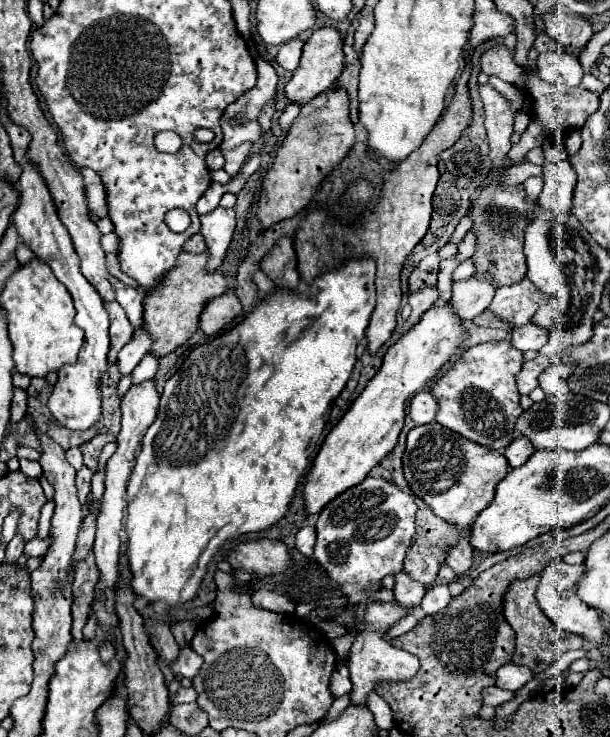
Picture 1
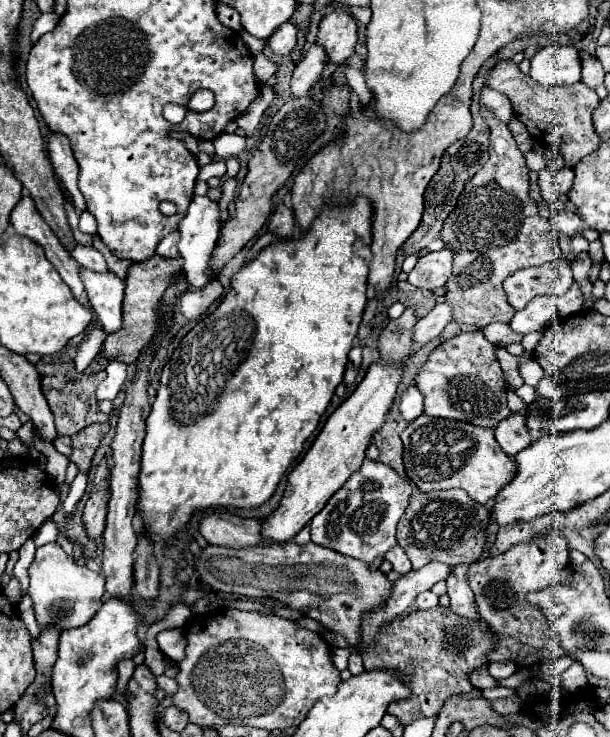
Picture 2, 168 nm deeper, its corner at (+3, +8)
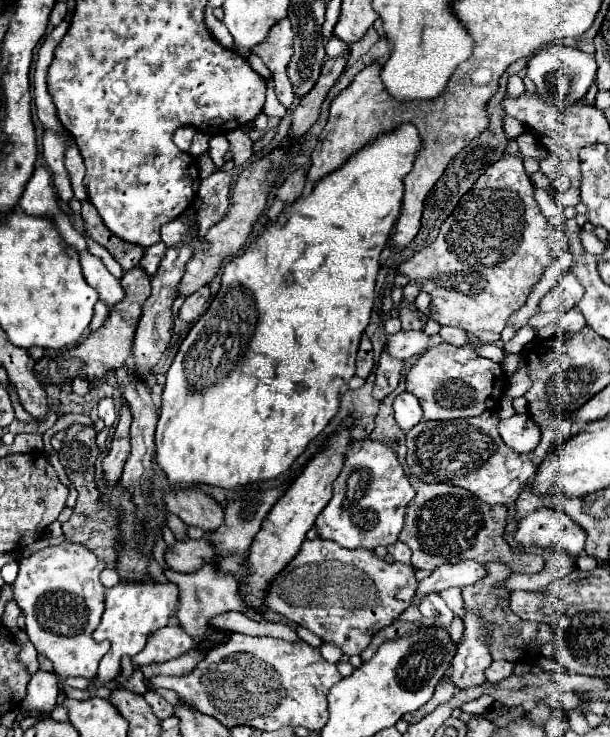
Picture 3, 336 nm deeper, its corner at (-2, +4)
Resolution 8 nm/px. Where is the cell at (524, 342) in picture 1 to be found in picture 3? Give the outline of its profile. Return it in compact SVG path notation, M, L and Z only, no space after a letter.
M566 272L558 284L540 300L538 308L540 312L552 312L552 310L570 310L580 302L584 296L584 288L578 282L578 278L572 272Z

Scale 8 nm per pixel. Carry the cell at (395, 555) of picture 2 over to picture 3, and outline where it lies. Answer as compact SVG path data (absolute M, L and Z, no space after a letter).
M396 542L394 546L390 546L390 556L396 560L396 562L402 562L402 564L410 564L410 556L412 556L412 550L404 544L404 542Z

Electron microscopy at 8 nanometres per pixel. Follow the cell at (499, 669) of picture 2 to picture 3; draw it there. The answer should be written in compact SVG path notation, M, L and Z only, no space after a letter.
M506 660L492 662L492 666L486 670L486 680L494 684L494 682L500 682L500 680L508 678L512 672L514 672L514 664L512 662L506 662Z

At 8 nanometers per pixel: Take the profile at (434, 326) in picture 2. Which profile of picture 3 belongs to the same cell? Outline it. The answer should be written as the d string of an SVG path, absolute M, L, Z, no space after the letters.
M400 330L398 334L388 338L386 348L394 358L408 360L416 354L426 352L428 344L430 344L430 336L426 332L422 332L422 330Z

